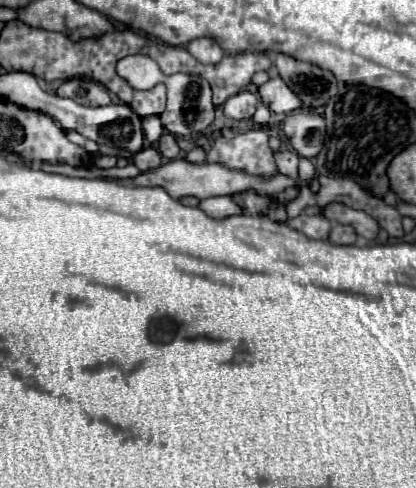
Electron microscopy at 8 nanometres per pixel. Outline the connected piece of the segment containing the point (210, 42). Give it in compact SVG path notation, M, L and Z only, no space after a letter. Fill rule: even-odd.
M202 37L196 41L190 41L186 45L188 53L192 53L192 57L196 57L200 63L218 63L224 57L224 51L220 49L220 45L214 39Z

